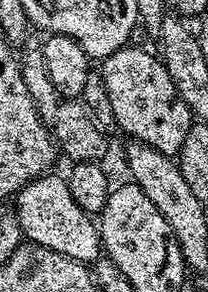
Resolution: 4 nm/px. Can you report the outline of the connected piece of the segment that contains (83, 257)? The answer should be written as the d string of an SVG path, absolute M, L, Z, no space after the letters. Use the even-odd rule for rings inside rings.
M54 174L42 175L18 192L16 210L23 236L31 243L44 245L44 249L56 249L56 253L64 253L64 257L78 259L87 265L93 264L102 251L98 224L72 197L67 180L62 175Z

